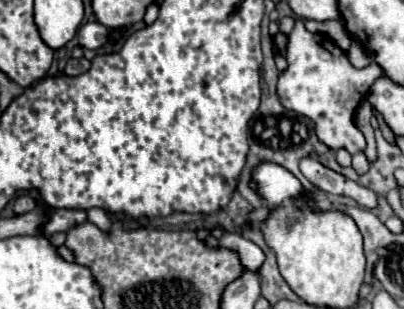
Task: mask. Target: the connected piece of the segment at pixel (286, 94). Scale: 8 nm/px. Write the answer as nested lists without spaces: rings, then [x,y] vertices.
[[[303,20],[295,22],[293,32],[289,34],[287,44],[287,70],[279,74],[277,94],[281,104],[287,110],[299,112],[307,118],[313,118],[315,132],[323,144],[333,150],[345,148],[349,154],[365,150],[365,138],[353,122],[353,114],[357,104],[365,98],[371,84],[383,76],[385,72],[377,64],[369,64],[367,68],[353,68],[347,60],[347,54],[323,34],[307,32]]]

